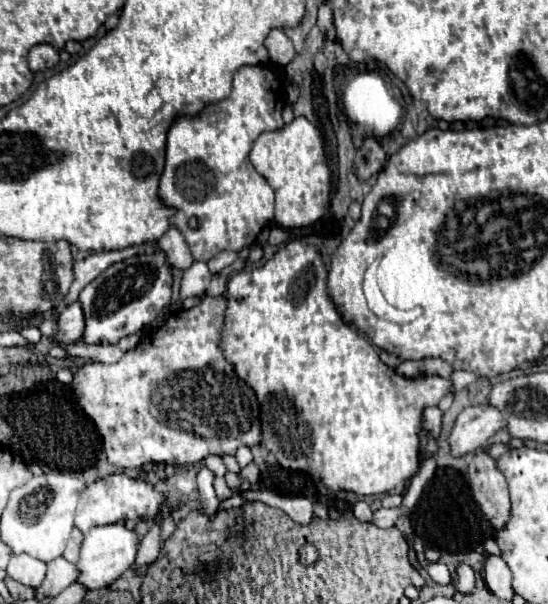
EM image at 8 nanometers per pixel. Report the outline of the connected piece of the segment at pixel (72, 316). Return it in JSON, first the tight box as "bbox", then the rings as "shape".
{"bbox":[55,302,83,344],"shape":[[[73,302],[59,314],[57,330],[55,330],[55,344],[77,342],[81,334],[83,334],[83,310],[79,302]]]}

